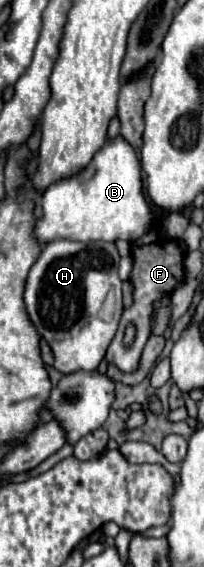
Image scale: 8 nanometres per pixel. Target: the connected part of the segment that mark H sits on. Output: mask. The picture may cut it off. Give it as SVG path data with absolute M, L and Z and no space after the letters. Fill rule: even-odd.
M57 239L45 245L39 259L31 267L25 283L25 305L33 325L53 349L57 371L61 373L95 371L101 359L105 357L105 351L117 331L117 323L123 311L121 279L117 277L117 267L119 267L119 253L113 243L105 241L79 243L65 239Z

